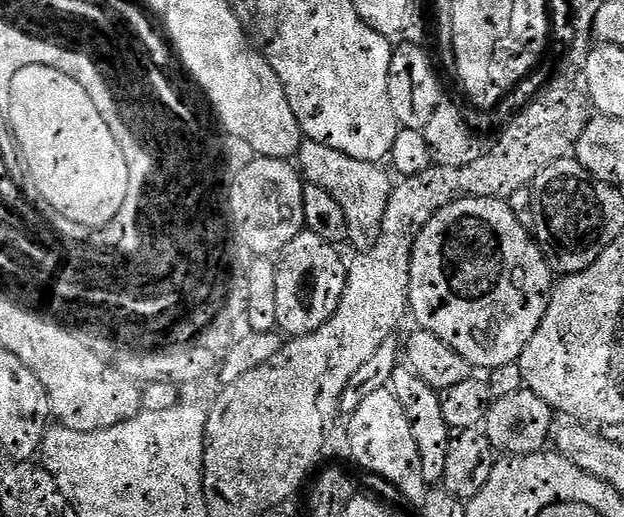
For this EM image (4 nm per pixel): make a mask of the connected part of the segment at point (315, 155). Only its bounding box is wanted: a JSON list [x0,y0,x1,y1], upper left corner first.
[297,139,393,253]

